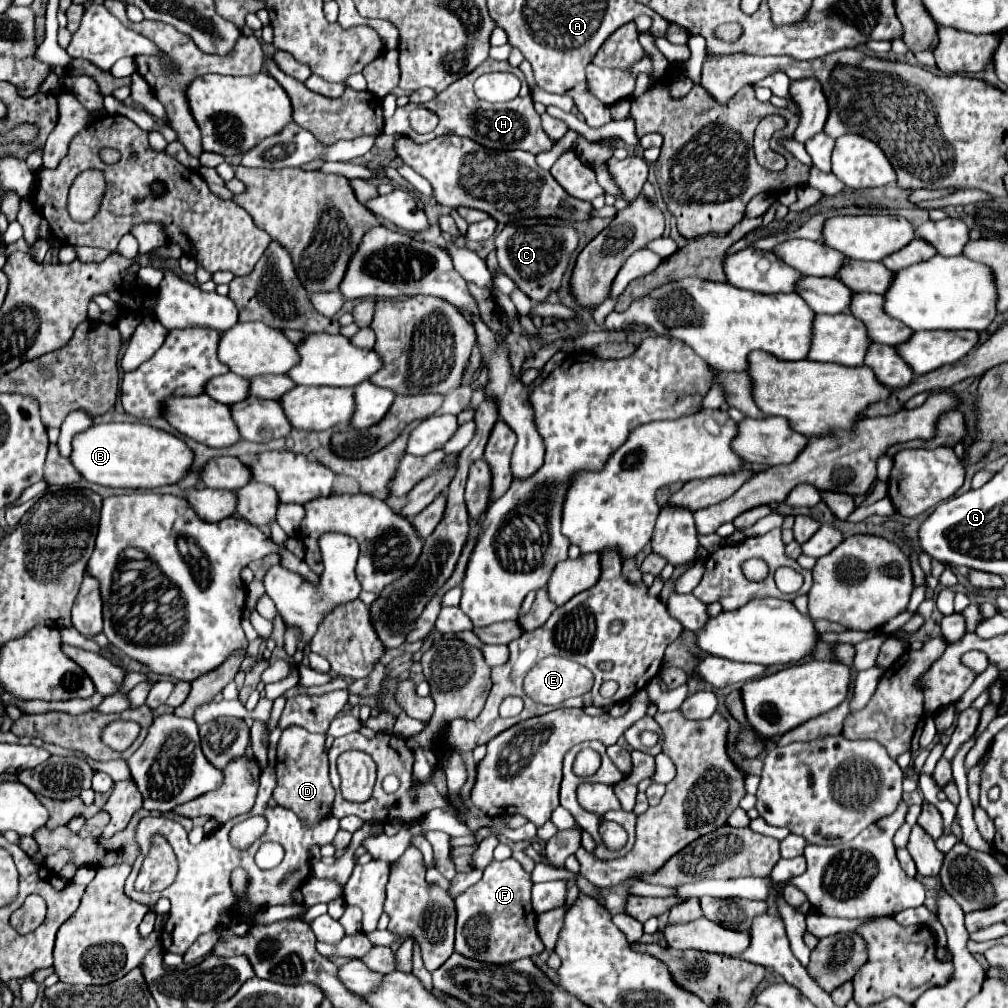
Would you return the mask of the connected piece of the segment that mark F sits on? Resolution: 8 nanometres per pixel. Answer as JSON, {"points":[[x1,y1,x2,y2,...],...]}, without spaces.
{"points":[[508,858,490,862,482,880,456,898,458,918,454,950,466,958,488,964,508,964,520,958,538,956,544,944,536,932,536,912,530,906,532,886,530,872,526,872,518,860]]}

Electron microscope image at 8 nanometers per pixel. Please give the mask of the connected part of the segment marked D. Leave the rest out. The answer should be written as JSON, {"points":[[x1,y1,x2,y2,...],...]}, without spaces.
{"points":[[288,726,280,736,276,752,276,788,272,798,280,806,292,810,308,826,316,826,324,818,332,816,336,792,328,776,328,752,324,740,326,738,320,734,310,734,300,726]]}

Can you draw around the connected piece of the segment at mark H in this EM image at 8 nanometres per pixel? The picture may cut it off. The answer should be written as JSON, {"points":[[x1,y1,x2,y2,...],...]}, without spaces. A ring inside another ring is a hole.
{"points":[[488,58,482,66,478,66,474,72,462,76,460,80,456,80,454,84,450,84,446,90,442,90,440,94,436,94,436,98,424,102,424,104,408,104,408,106,402,106,396,110,396,114,392,118,386,120,384,124,384,132,386,134,404,134,408,138,412,138,414,142,422,144,422,142,428,142,432,138,438,138,442,134,458,134,458,136,468,136,472,138,474,142,486,146,486,148,494,148,494,150,526,150,530,154,538,154,538,152,546,152,546,150,552,150,556,146,556,142,552,138,546,136,546,132,542,130,542,124,540,124,540,114,534,110,534,100,532,100,532,94,526,86,526,80,522,80,522,90,518,94,518,98,510,100,510,102,504,102,504,104,490,104,490,102,480,102,480,98,476,98,474,90,472,90,472,84,474,80,484,74,484,72,494,72,494,70,506,70,506,72,512,72,514,68,508,64,508,62,498,62,498,60,492,60],[414,108,428,108,432,112,438,114,440,122,438,126,430,132,430,134,416,134,412,128,410,128,410,112]]}

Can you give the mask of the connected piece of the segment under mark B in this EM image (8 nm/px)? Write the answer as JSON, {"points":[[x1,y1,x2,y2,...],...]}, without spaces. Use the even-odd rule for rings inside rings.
{"points":[[112,422,94,424,80,432,72,442,70,460,88,482,110,488,152,490,176,484,188,476,194,464,194,450,188,448,182,438,154,426,140,422]]}

